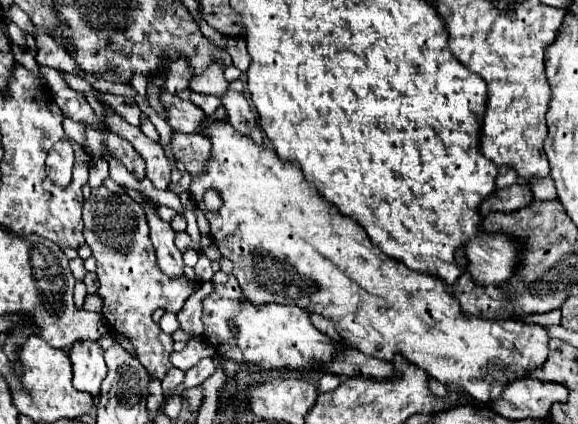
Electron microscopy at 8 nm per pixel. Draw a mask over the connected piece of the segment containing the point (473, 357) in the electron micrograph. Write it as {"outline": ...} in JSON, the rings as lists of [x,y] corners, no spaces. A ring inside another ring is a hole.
{"outline":[[[203,119],[199,133],[209,137],[211,157],[205,171],[193,175],[189,193],[197,207],[205,211],[211,237],[221,255],[235,265],[233,275],[239,281],[245,301],[255,305],[297,305],[307,313],[319,313],[331,319],[343,341],[357,351],[385,361],[403,355],[429,377],[443,385],[453,383],[481,403],[499,399],[503,387],[513,379],[523,379],[545,363],[549,355],[549,335],[545,327],[519,321],[479,319],[463,313],[459,301],[439,277],[411,271],[401,261],[395,261],[373,247],[355,219],[337,211],[307,179],[303,179],[305,175],[299,165],[281,159],[269,145],[257,145],[251,137],[241,135],[229,121],[207,123],[207,119]],[[209,189],[215,189],[223,201],[215,213],[207,211],[203,203],[203,195]]]}

